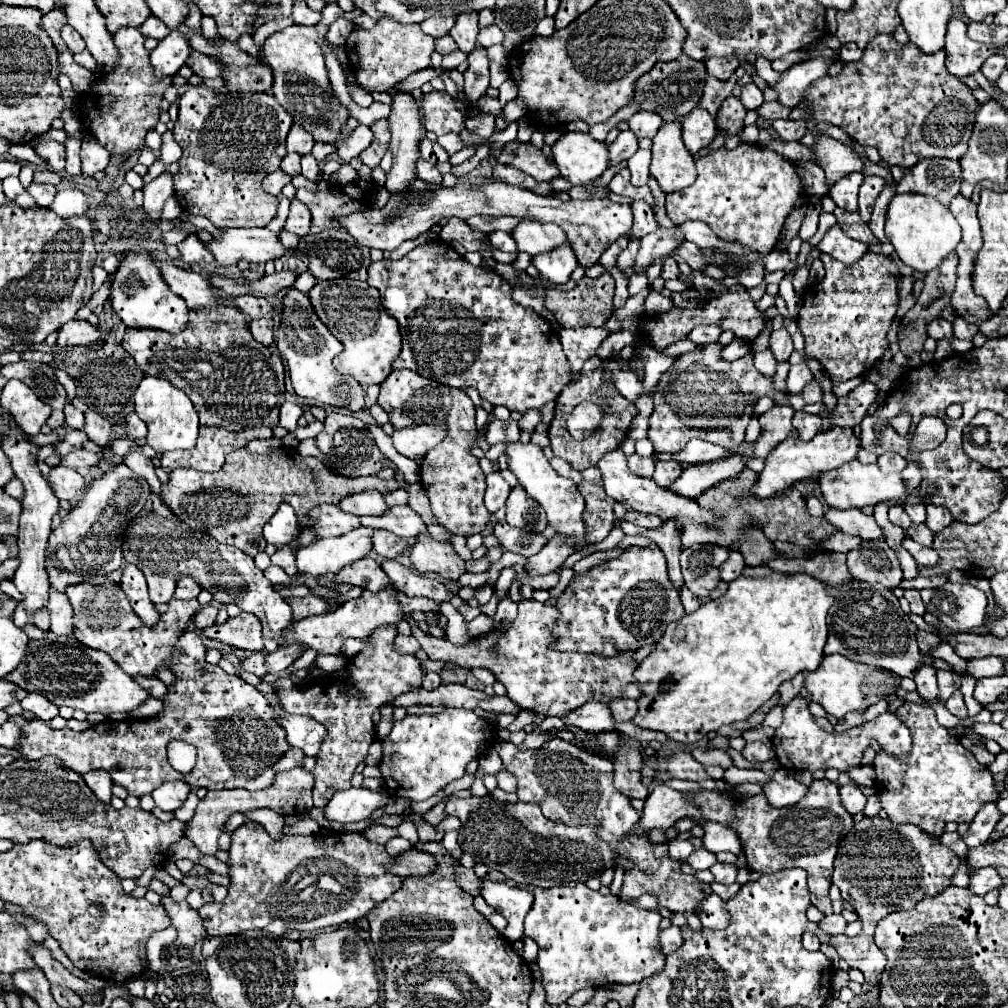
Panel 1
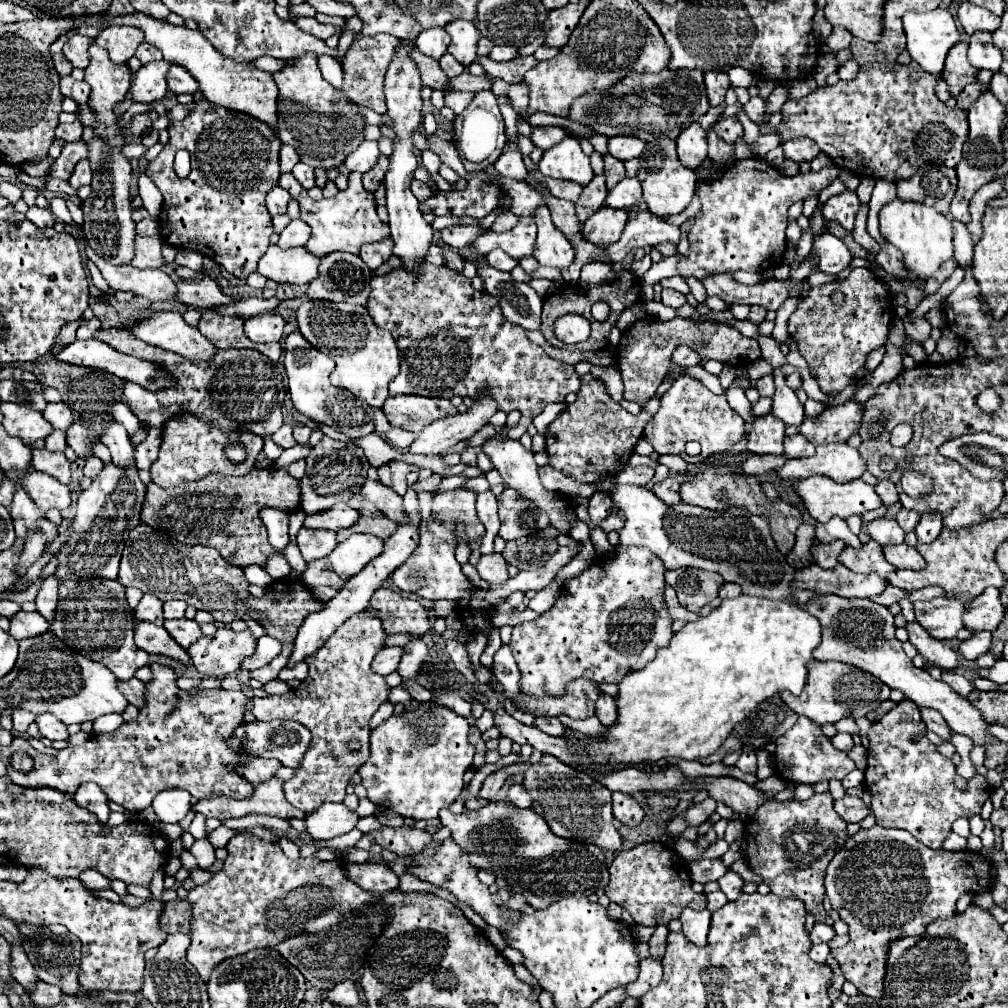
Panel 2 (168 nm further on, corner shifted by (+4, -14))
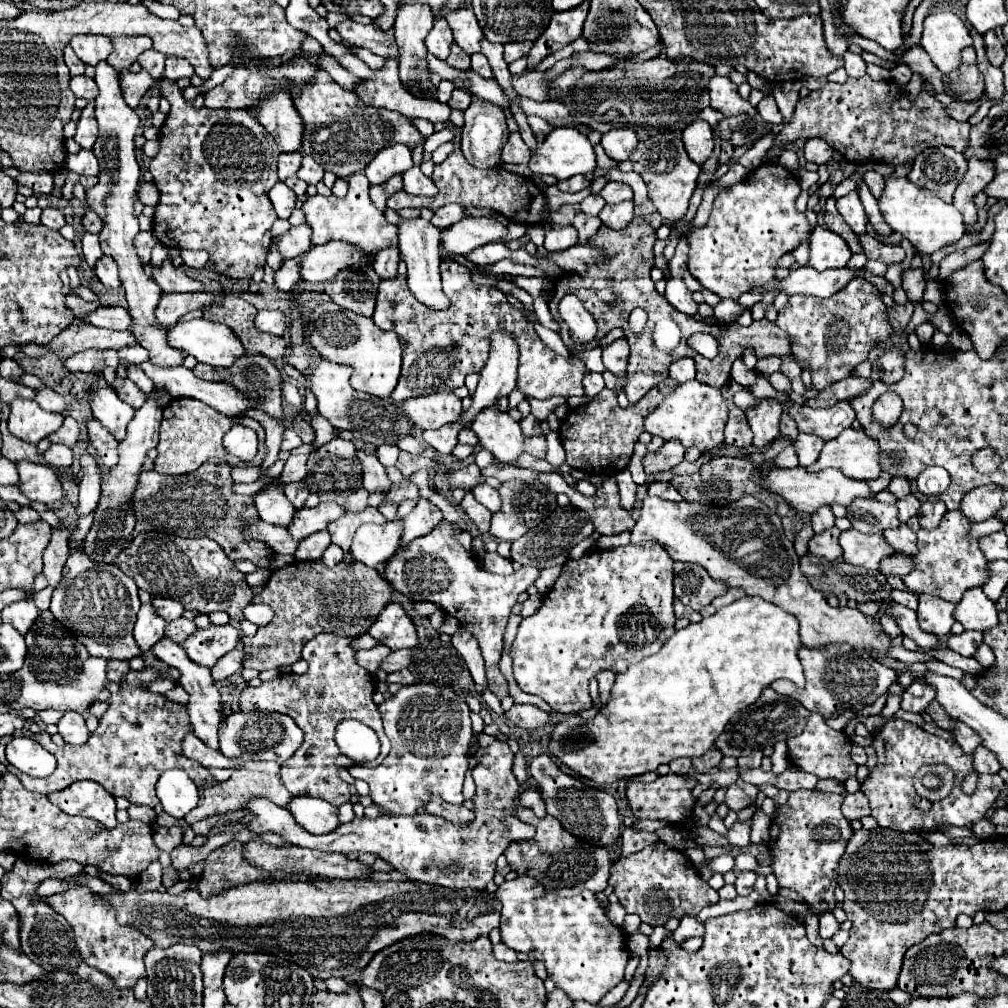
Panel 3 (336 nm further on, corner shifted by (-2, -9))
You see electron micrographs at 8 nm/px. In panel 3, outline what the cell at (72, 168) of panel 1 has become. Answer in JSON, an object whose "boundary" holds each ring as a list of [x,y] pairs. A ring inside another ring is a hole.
{"boundary":[[[88,101],[88,105],[82,109],[82,117],[78,121],[74,141],[82,149],[92,149],[96,135],[98,135],[98,123],[94,123],[94,101]]]}

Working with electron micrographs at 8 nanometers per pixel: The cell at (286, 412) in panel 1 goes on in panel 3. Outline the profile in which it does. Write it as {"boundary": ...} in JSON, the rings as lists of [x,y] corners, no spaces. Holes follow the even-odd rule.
{"boundary":[[[286,427],[284,437],[282,437],[282,449],[284,449],[284,451],[292,451],[292,449],[296,449],[296,447],[300,447],[300,445],[302,445],[302,441],[300,441],[300,437],[296,435],[296,431],[294,431],[292,427]]]}

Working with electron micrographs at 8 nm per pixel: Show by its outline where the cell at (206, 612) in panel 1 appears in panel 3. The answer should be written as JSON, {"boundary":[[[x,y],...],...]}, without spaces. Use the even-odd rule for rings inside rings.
{"boundary":[[[180,617],[180,619],[174,619],[174,621],[170,621],[166,625],[166,633],[164,635],[170,637],[172,641],[176,641],[176,643],[184,643],[196,629],[198,627],[196,627],[194,621],[190,621],[186,617]]]}

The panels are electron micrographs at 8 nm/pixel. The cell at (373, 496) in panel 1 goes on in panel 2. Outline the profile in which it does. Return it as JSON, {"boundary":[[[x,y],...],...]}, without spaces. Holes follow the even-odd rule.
{"boundary":[[[336,504],[324,512],[318,514],[310,514],[304,518],[304,528],[328,528],[328,530],[336,530],[336,528],[348,528],[352,526],[356,520],[360,518],[360,514],[356,510],[352,510],[346,504]]]}

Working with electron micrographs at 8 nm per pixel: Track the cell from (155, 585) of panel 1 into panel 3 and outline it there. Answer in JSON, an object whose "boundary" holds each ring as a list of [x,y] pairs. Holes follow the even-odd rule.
{"boundary":[[[144,603],[138,611],[138,619],[134,625],[134,639],[142,651],[148,651],[158,639],[164,637],[166,621],[156,613],[152,603]]]}

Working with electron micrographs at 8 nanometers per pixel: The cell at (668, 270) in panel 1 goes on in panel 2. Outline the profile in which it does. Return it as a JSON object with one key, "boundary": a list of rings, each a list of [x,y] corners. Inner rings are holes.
{"boundary":[[[664,288],[662,290],[662,304],[664,306],[670,306],[670,308],[680,308],[680,306],[686,304],[686,296],[680,294],[680,292],[676,292],[676,290]]]}

